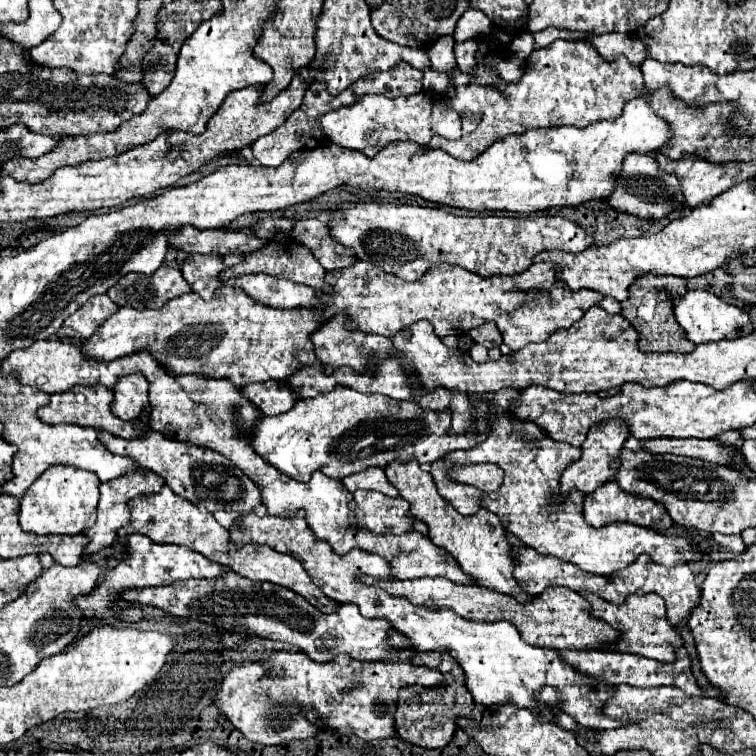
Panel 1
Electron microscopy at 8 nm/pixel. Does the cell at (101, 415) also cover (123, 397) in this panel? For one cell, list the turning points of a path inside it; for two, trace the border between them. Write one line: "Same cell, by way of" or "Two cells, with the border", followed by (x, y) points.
Two cells, with the border (113, 390), (113, 401), (110, 409), (116, 417), (131, 422), (139, 422), (144, 419)

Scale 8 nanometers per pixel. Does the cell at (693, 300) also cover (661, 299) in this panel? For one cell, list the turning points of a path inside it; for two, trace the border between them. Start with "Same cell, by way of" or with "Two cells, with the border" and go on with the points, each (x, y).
Two cells, with the border (687, 290), (683, 294), (683, 298), (679, 295), (674, 295), (673, 312), (684, 335), (688, 338), (688, 341), (695, 343), (695, 345)

